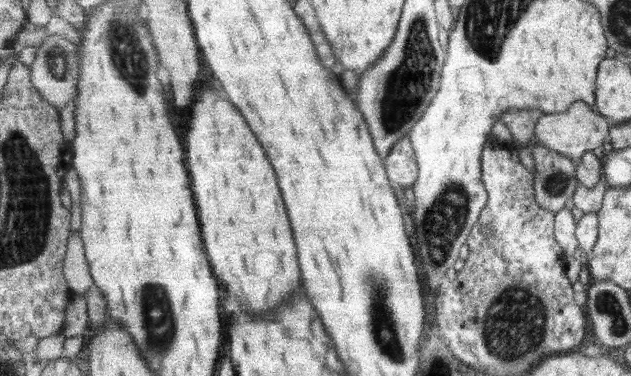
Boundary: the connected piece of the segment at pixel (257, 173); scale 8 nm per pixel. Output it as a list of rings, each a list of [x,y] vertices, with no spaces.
[[[201,86],[195,94],[195,104],[189,106],[191,112],[191,122],[189,122],[189,132],[187,132],[187,168],[191,171],[192,189],[195,192],[195,200],[197,202],[198,215],[200,223],[202,224],[202,235],[204,243],[207,247],[207,255],[217,272],[217,276],[227,284],[227,290],[239,300],[241,308],[245,308],[247,312],[255,312],[255,314],[263,314],[263,312],[269,312],[269,308],[279,308],[281,304],[287,304],[293,294],[297,292],[297,288],[301,288],[301,268],[299,268],[299,262],[297,262],[297,244],[293,240],[293,230],[291,230],[291,222],[289,222],[289,216],[287,216],[287,208],[285,208],[286,202],[283,200],[283,194],[281,194],[281,188],[277,184],[277,174],[263,150],[263,146],[259,144],[257,136],[253,134],[251,126],[247,124],[247,120],[243,118],[243,114],[229,102],[225,100],[221,94],[211,94],[215,92],[213,86]]]

